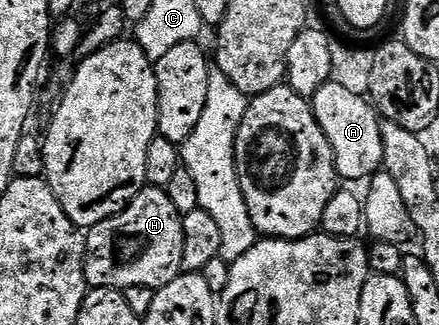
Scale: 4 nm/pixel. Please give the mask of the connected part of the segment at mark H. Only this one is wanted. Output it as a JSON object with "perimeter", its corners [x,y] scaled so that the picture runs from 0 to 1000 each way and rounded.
{"perimeter":[[[333,569],[317,588],[308,615],[298,615],[264,658],[226,689],[200,698],[194,735],[194,865],[212,886],[255,886],[285,895],[301,880],[344,886],[351,898],[369,880],[390,874],[415,843],[417,812],[417,662],[390,622],[390,603],[376,578]]]}

